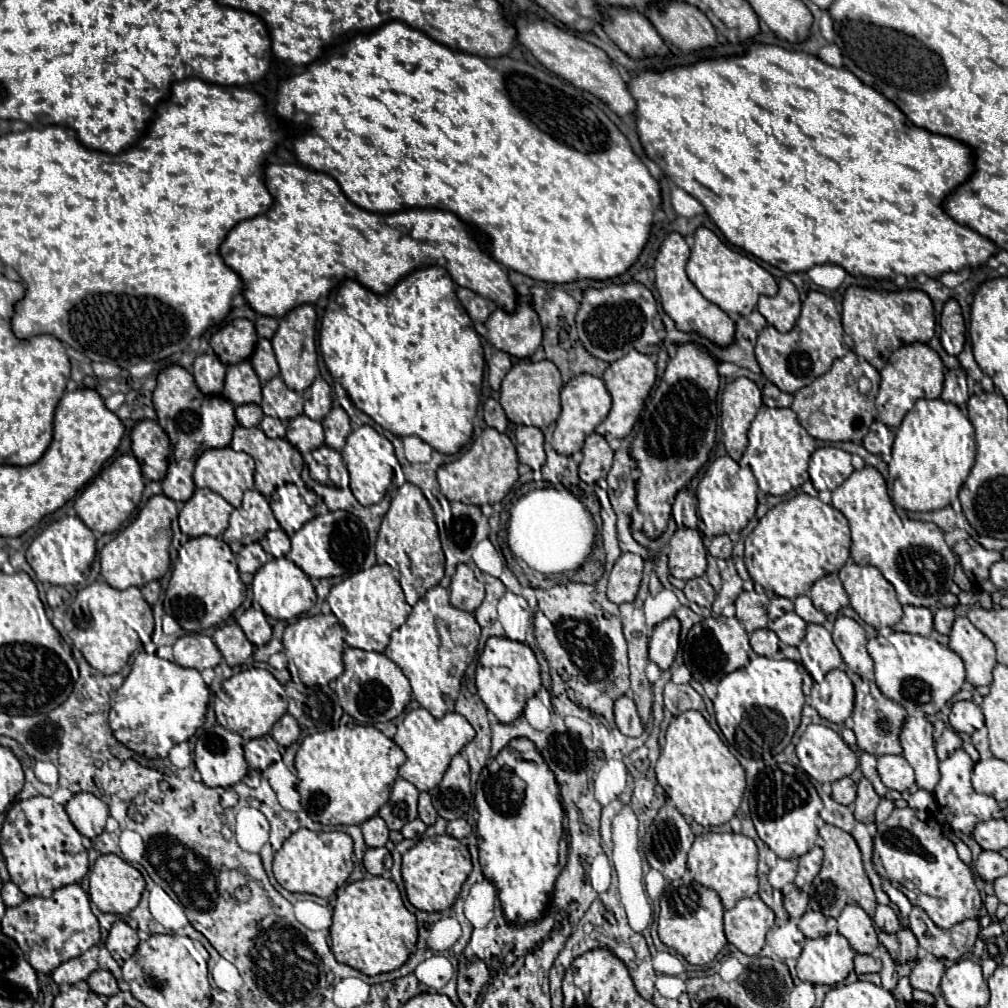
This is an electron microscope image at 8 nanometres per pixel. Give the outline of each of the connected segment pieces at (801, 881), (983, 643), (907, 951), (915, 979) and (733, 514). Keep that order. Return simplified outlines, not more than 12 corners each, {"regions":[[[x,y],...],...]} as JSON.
{"regions":[[[821,847],[799,857],[795,885],[811,883],[821,869]],[[967,617],[955,619],[949,647],[973,687],[989,685],[995,645]],[[911,929],[893,935],[883,931],[879,941],[897,961],[911,961],[919,953],[919,941]],[[927,953],[913,967],[913,989],[939,993],[945,965]],[[729,455],[697,487],[711,537],[755,515],[757,483]]]}

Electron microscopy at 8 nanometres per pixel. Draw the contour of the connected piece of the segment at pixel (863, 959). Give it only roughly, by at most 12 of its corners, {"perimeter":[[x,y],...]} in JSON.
{"perimeter":[[855,955],[855,973],[879,973],[873,955]]}

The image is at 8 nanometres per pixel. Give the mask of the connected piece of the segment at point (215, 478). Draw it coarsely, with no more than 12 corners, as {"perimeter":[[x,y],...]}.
{"perimeter":[[231,447],[205,451],[195,485],[233,507],[253,489],[255,463]]}

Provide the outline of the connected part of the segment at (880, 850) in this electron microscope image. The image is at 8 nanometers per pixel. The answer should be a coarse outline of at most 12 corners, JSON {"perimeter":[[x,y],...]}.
{"perimeter":[[893,809],[876,872],[937,927],[977,919],[973,871],[935,817]]}

